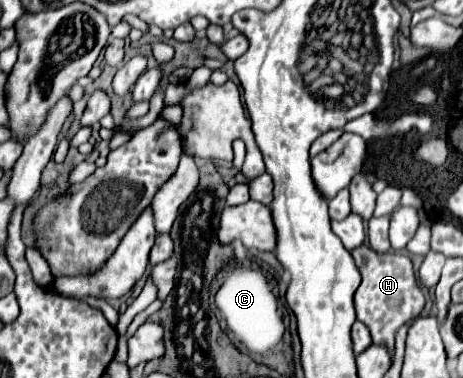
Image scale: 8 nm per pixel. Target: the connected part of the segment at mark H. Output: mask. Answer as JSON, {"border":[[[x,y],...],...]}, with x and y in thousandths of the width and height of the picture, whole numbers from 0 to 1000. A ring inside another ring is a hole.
{"border":[[[775,648],[758,664],[767,701],[784,733],[771,775],[767,775],[767,817],[771,849],[788,854],[801,876],[810,913],[832,913],[844,950],[853,939],[853,881],[866,860],[888,844],[901,844],[918,812],[918,780],[901,759],[892,696],[870,669],[810,669],[793,648]]]}

